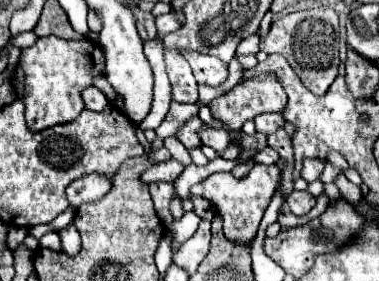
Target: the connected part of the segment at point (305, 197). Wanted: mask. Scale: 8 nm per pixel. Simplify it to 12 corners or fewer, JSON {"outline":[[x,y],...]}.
{"outline":[[292,191],[288,205],[302,217],[316,205],[308,191]]}

